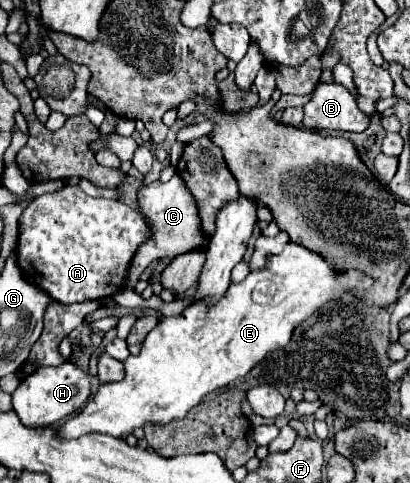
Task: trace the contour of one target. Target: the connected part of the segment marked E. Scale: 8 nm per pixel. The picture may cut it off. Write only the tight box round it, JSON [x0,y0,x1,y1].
[59,241,375,439]

